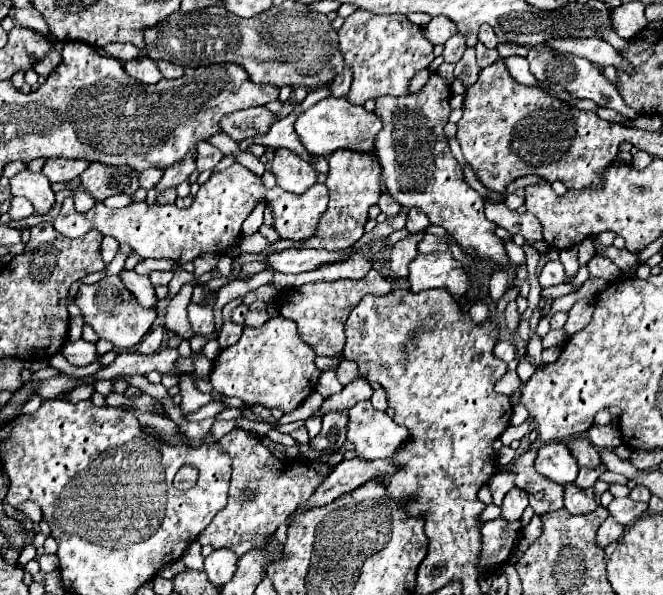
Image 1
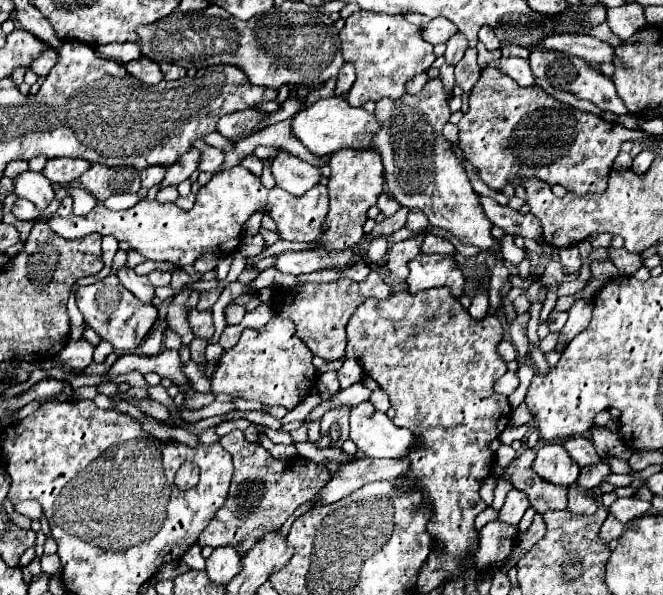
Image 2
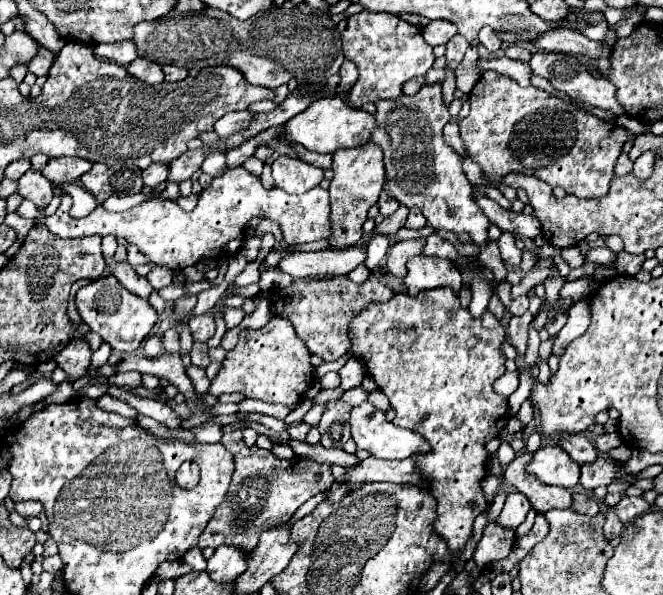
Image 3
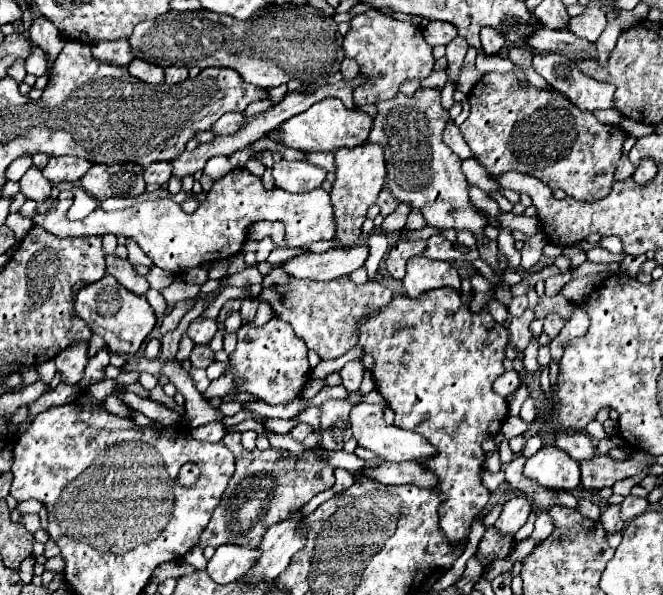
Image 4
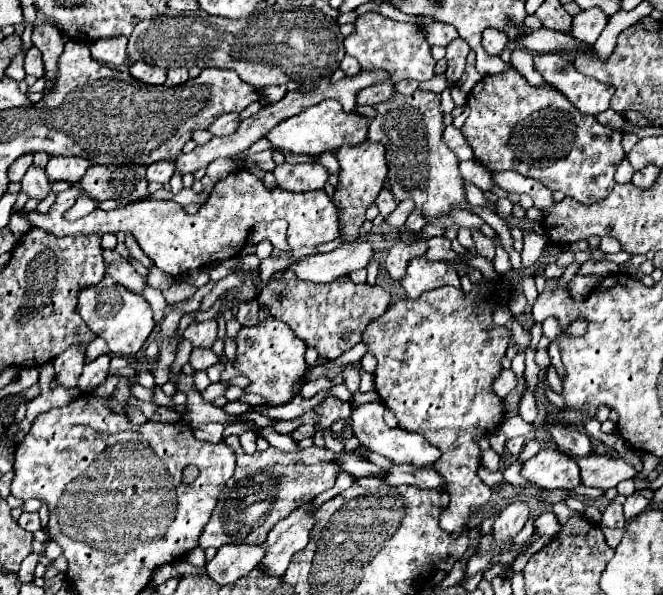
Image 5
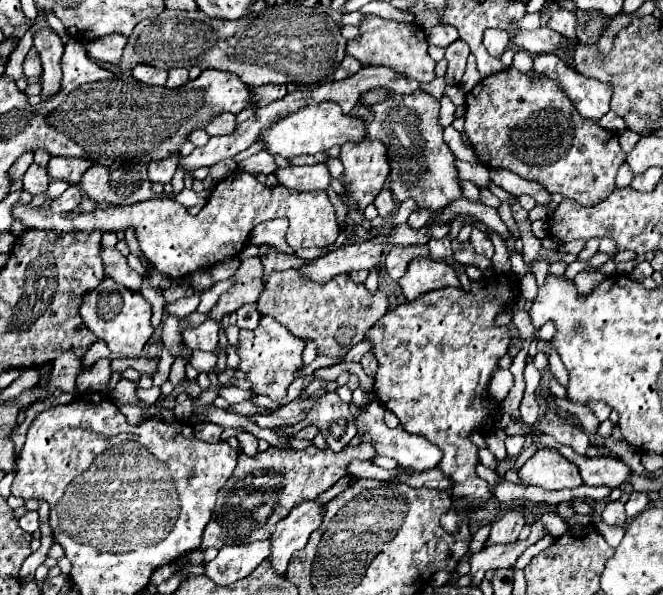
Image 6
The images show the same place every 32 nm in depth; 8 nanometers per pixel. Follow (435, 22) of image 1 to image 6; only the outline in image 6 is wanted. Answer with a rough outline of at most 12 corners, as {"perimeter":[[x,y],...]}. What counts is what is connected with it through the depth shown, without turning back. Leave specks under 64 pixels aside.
{"perimeter":[[436,24],[426,30],[430,44],[446,48],[458,40],[456,28]]}

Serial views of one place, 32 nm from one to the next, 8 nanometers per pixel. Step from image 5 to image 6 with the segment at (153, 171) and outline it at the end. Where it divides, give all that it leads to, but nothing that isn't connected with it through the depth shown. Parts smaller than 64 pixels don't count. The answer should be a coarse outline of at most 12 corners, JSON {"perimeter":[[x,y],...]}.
{"perimeter":[[178,156],[148,164],[152,182],[168,184],[178,168]]}

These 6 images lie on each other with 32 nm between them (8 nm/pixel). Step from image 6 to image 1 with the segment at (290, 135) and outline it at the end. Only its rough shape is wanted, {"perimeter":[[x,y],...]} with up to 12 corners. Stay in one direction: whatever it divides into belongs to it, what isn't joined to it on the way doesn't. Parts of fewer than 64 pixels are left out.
{"perimeter":[[324,98],[294,124],[310,154],[374,152],[382,120]]}

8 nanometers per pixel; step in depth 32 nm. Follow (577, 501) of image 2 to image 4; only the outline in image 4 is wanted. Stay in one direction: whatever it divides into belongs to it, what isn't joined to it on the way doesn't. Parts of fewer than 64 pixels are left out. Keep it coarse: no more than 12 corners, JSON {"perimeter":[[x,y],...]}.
{"perimeter":[[578,498],[580,514],[598,518],[600,508],[590,498]]}

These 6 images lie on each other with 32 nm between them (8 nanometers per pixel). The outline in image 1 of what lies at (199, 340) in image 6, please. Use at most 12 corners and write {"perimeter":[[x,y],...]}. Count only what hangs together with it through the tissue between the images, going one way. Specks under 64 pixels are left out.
{"perimeter":[[214,298],[190,302],[188,318],[194,334],[212,334]]}

